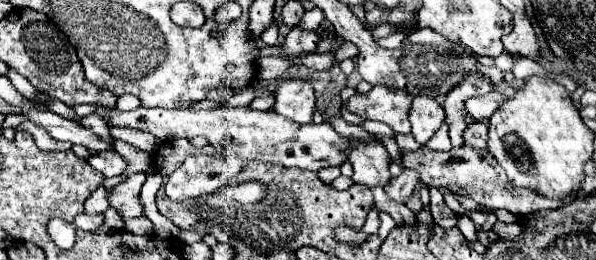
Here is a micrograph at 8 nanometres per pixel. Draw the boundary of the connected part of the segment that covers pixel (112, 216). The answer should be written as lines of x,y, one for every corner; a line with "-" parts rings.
110,207
110,209
106,209
104,211
104,217
106,217
106,223
104,223
104,227
102,229
98,229
96,233
106,233
106,231
118,231
118,229
122,229
122,223
120,223
120,213
116,211
116,207

